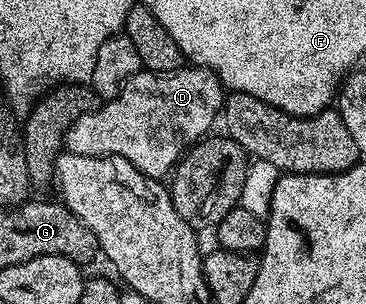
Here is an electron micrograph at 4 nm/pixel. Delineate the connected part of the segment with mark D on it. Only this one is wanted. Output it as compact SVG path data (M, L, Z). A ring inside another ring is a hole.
M182 67L174 71L174 73L150 73L148 71L142 71L130 79L121 90L120 95L113 101L106 101L102 104L100 109L85 113L71 126L68 131L65 132L64 148L68 152L75 155L91 155L92 157L122 157L132 163L139 171L143 171L143 175L154 179L165 179L170 176L171 170L180 162L183 154L186 152L187 147L192 146L198 139L204 138L206 134L210 132L209 129L213 124L218 124L219 114L222 112L225 98L227 96L227 90L222 85L219 78L213 74L210 69L202 69L200 67Z

